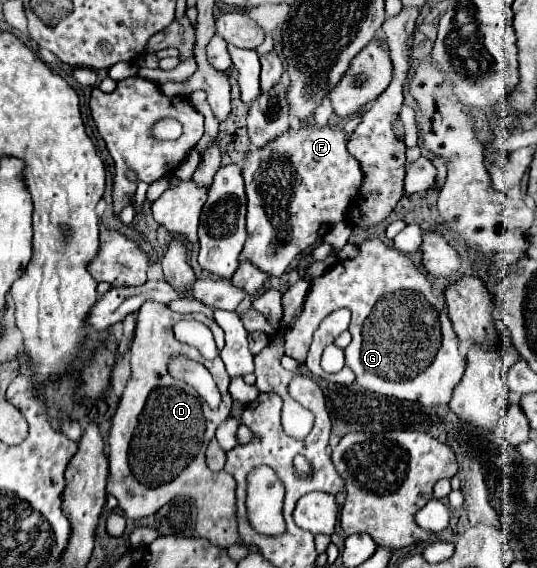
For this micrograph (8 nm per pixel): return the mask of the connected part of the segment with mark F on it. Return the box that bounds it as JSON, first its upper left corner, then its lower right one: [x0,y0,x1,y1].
[239,125,363,277]

